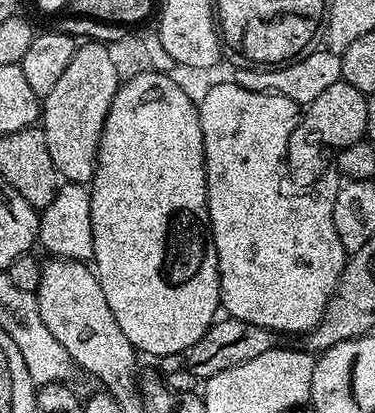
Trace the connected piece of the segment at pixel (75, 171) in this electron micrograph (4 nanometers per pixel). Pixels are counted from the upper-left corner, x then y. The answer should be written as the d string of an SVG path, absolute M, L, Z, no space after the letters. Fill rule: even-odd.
M86 41L75 46L72 61L68 61L68 69L56 80L52 93L48 93L40 103L40 126L44 133L44 141L48 141L48 153L52 157L52 165L56 165L59 176L68 183L89 184L98 168L98 146L104 129L104 121L108 117L108 109L112 109L112 101L120 86L120 77L108 58L108 49L102 42Z

